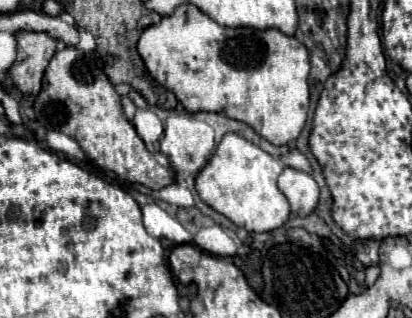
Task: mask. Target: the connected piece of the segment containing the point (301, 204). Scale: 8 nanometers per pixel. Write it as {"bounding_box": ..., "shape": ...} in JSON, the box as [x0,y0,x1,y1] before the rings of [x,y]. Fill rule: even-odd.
{"bounding_box":[278,167,320,215],"shape":[[[286,167],[278,177],[278,189],[288,199],[290,211],[294,215],[310,215],[316,209],[320,191],[316,181],[308,173]]]}

